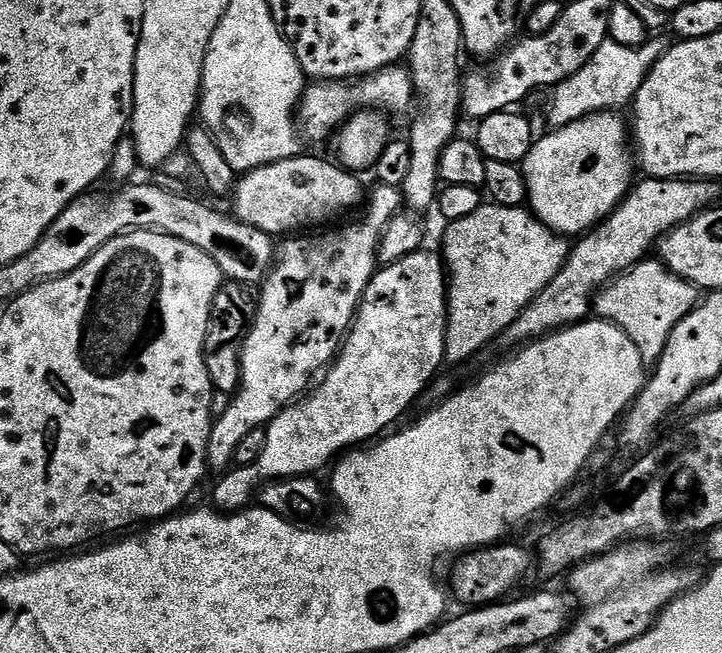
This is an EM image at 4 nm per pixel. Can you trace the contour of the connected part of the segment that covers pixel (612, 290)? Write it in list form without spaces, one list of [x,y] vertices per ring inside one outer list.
[[[645,258],[607,285],[603,296],[608,303],[606,319],[627,334],[630,342],[638,346],[638,354],[642,354],[645,365],[652,366],[660,359],[662,350],[666,350],[674,326],[700,303],[702,292],[696,285],[678,278],[678,274],[671,272],[659,259]]]

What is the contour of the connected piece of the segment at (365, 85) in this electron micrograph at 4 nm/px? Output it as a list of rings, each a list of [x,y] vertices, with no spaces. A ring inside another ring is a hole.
[[[404,66],[383,68],[358,80],[321,80],[305,87],[296,108],[296,127],[303,139],[312,144],[324,144],[337,135],[340,125],[345,124],[355,112],[379,110],[395,118],[414,108],[412,74]]]

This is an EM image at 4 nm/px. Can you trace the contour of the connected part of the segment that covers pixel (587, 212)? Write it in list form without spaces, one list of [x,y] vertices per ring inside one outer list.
[[[615,111],[599,112],[593,116],[582,118],[578,122],[568,124],[565,128],[558,128],[547,133],[549,136],[544,136],[533,143],[530,154],[524,159],[522,171],[524,173],[524,181],[526,182],[526,190],[528,191],[527,207],[530,209],[533,216],[540,219],[552,232],[558,232],[565,238],[579,238],[586,232],[592,231],[601,220],[606,219],[618,205],[623,202],[625,196],[628,195],[633,187],[634,179],[632,180],[632,168],[634,172],[634,156],[630,151],[630,132],[626,127],[626,120],[620,117]]]

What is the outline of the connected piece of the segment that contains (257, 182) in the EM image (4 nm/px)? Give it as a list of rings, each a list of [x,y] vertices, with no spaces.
[[[301,154],[289,160],[274,162],[264,168],[256,168],[252,172],[243,173],[237,179],[234,191],[230,196],[233,208],[231,208],[231,211],[237,220],[267,232],[273,238],[284,238],[289,234],[299,233],[301,230],[315,229],[312,228],[315,224],[324,224],[320,226],[331,225],[336,222],[331,222],[331,220],[336,220],[339,216],[354,211],[356,207],[359,209],[366,200],[366,188],[364,192],[364,184],[360,179],[361,177],[357,173],[341,166],[339,163],[333,162],[331,164],[330,161],[323,160],[320,156]]]

